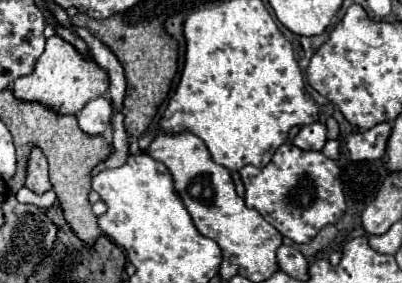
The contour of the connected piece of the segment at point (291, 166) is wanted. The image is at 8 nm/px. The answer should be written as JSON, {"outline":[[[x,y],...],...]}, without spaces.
{"outline":[[[293,143],[281,145],[265,167],[247,165],[239,171],[245,185],[245,203],[257,209],[283,237],[309,243],[325,225],[337,223],[345,213],[339,167],[321,151],[301,151]]]}

